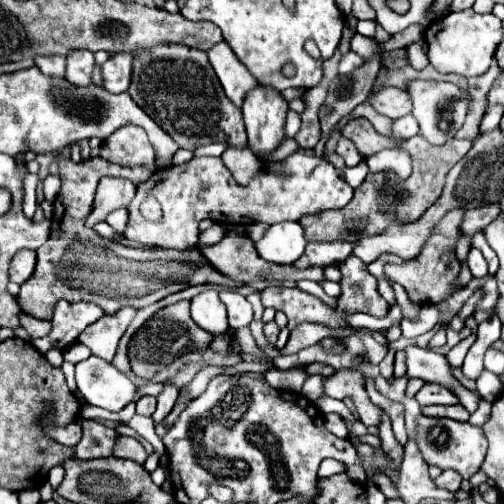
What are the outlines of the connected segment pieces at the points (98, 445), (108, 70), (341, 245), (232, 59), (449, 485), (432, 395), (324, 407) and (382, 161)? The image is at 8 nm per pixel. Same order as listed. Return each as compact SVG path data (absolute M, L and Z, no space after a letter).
M82 420L82 440L76 444L76 458L106 458L112 456L116 432L96 420Z
M112 54L108 62L102 66L102 76L104 76L104 88L112 94L126 92L130 86L132 78L132 56L130 54Z
M334 240L334 242L308 242L306 252L300 256L298 262L294 262L298 268L306 266L326 266L342 262L346 256L350 256L356 248L356 242L348 240Z
M226 42L216 44L208 52L208 58L210 58L210 64L212 64L220 84L224 86L224 92L230 98L230 102L234 106L242 108L246 94L258 86L256 78L246 70L244 64L240 64L240 60L234 56L234 52L230 50L230 46Z
M445 469L434 482L439 488L456 492L460 489L462 477L452 469Z
M426 382L418 394L414 396L418 400L420 406L432 406L432 404L458 404L458 398L454 394L450 394L446 388L442 388L440 384L432 384Z
M322 396L320 400L316 400L316 404L320 404L320 410L322 410L324 414L328 414L328 412L338 412L338 414L342 414L342 416L344 416L344 420L346 420L348 424L354 424L354 422L356 422L354 414L346 408L346 404L344 404L344 402L338 402L338 400L334 400L334 398Z
M386 148L376 152L374 156L370 156L366 160L366 164L370 166L372 172L380 172L380 170L394 170L400 180L406 180L412 172L412 158L404 148Z

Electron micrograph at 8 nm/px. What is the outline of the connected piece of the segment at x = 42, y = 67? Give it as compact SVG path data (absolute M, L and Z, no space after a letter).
M40 56L36 62L36 68L46 76L66 76L66 58L62 56Z

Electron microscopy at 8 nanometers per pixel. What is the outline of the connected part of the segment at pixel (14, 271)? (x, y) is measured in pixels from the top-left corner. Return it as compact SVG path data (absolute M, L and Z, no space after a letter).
M20 250L12 264L10 264L10 282L14 284L24 284L36 266L36 252L34 250Z

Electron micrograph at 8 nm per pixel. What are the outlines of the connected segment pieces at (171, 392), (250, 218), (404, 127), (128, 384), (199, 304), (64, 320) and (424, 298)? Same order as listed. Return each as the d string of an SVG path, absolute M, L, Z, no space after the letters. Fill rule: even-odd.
M168 384L160 394L158 394L158 408L156 408L156 412L152 414L152 420L154 420L154 426L158 426L166 416L168 416L168 412L172 410L172 406L174 406L174 402L176 402L176 398L178 398L178 388L176 386L172 386L172 384Z
M296 152L286 158L286 176L276 172L260 170L256 178L248 186L240 186L228 168L222 164L220 158L192 158L186 164L170 166L156 170L150 180L138 184L136 198L130 202L130 222L124 230L126 238L158 246L158 248L172 248L172 250L192 250L198 242L198 222L204 218L212 218L224 226L238 226L238 224L278 224L286 220L300 220L304 214L314 214L330 208L344 208L352 200L350 184L338 176L338 170L324 158L306 156ZM154 196L162 204L164 222L150 224L140 216L140 204L144 198Z
M412 114L402 116L402 118L394 120L392 132L394 132L394 136L398 136L398 138L412 138L412 136L418 134L418 122L416 122L416 118L414 118Z
M98 356L76 364L76 382L86 402L110 412L120 412L136 396L134 382Z
M206 290L192 298L192 320L214 336L226 334L230 330L226 306L218 298L216 290Z
M60 300L54 308L52 318L52 332L44 338L30 340L34 348L42 354L46 354L50 348L64 350L68 344L72 344L80 332L90 326L94 320L104 316L104 310L98 308L92 302L68 302Z
M458 208L449 211L442 222L434 228L434 234L428 238L426 246L422 248L422 252L418 254L416 262L408 262L408 264L388 264L384 266L384 274L400 284L408 294L412 302L418 304L438 304L442 300L446 300L448 296L452 296L456 290L460 290L462 286L458 286L458 274L460 274L460 262L456 258L456 242L460 238L460 224L464 220L465 210Z

